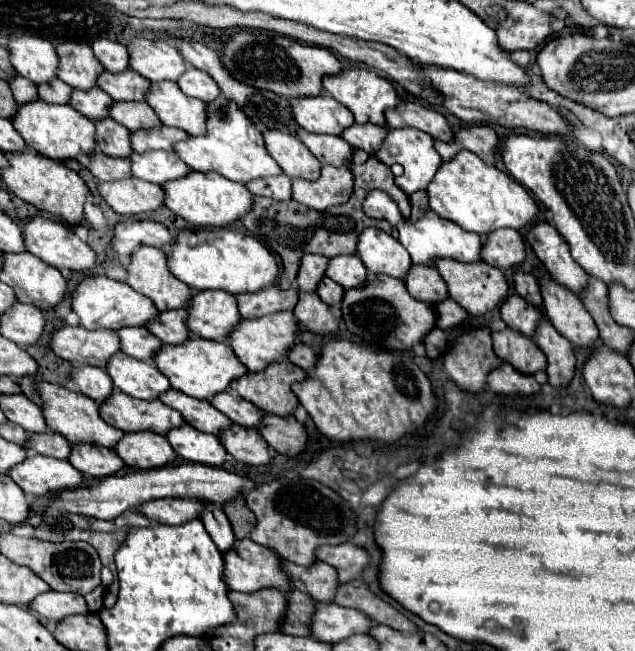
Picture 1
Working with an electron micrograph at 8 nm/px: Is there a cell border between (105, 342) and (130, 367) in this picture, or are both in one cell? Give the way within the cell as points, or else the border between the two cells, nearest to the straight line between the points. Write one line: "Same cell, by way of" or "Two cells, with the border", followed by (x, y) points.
Two cells, with the border (105, 369), (106, 362), (108, 362), (110, 356), (113, 356), (114, 354), (116, 354), (116, 352), (120, 351)

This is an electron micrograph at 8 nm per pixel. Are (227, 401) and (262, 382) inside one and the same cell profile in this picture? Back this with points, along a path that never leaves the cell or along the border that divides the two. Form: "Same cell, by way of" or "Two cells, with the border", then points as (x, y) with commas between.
Two cells, with the border (229, 389), (238, 393), (242, 398), (245, 398), (262, 411)

